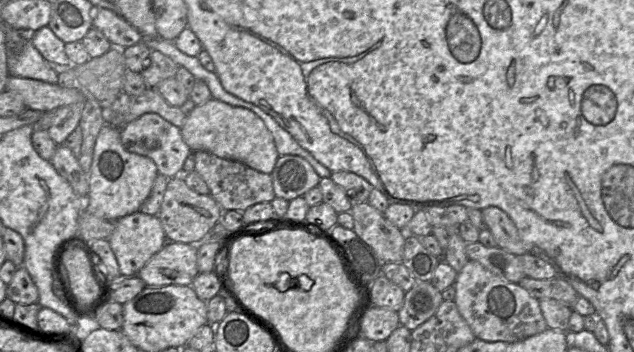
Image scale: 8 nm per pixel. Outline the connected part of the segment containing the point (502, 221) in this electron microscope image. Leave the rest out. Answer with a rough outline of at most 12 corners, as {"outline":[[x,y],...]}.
{"outline":[[502,209],[481,212],[498,247],[526,253],[514,222]]}

